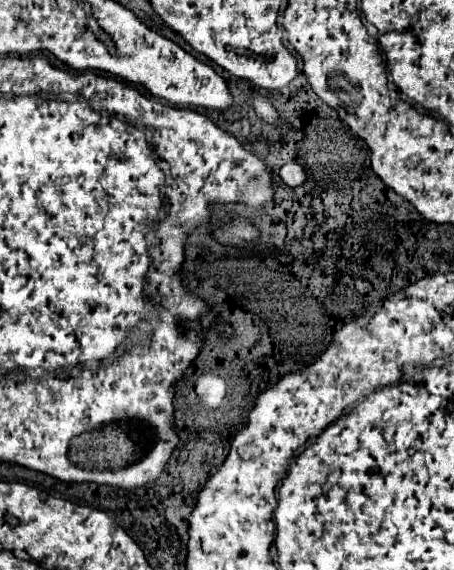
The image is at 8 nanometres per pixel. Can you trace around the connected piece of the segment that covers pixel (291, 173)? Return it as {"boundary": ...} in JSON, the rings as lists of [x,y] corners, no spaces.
{"boundary":[[[288,163],[280,169],[280,179],[290,187],[300,187],[308,178],[306,169],[300,163]]]}

